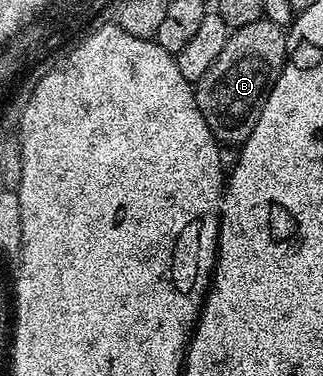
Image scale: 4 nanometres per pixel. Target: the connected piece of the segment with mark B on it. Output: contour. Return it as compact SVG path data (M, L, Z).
M265 19L234 29L217 62L194 85L197 106L220 145L241 146L257 130L257 118L287 64L287 37L284 29Z

